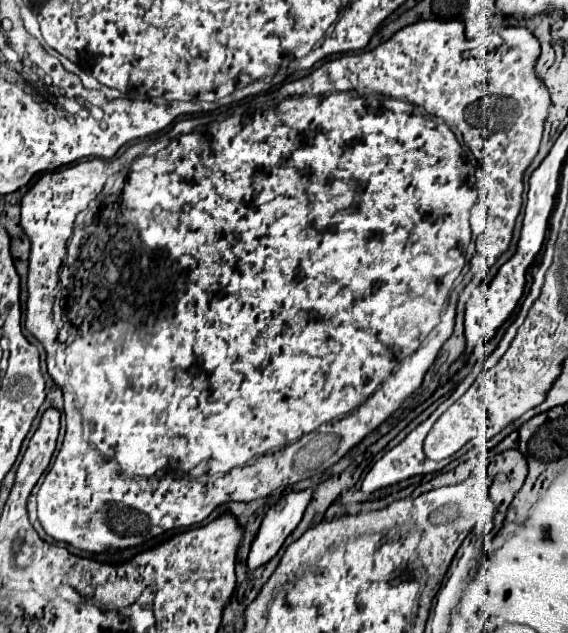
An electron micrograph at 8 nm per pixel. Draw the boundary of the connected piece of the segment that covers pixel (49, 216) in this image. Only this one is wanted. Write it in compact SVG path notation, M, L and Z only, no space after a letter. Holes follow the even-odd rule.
M460 16L460 18L454 18L454 19L450 19L450 20L448 20L448 21L442 21L442 20L420 20L420 22L416 22L416 24L410 24L410 26L408 26L408 28L402 28L402 30L400 30L400 32L396 32L396 34L394 34L394 36L392 36L392 38L390 38L390 40L388 40L388 42L384 42L384 44L380 44L380 46L378 46L378 48L374 48L374 50L372 50L372 52L359 52L359 53L356 53L356 54L355 54L355 53L352 53L352 54L348 54L348 55L347 55L347 54L343 54L343 55L341 55L341 56L340 56L340 58L334 58L334 60L328 60L328 62L324 62L324 64L322 64L322 66L320 66L320 68L318 68L318 70L316 70L316 72L312 72L312 74L310 74L310 76L306 76L306 78L302 78L302 80L296 80L296 82L294 82L294 94L312 94L312 92L324 92L324 94L312 94L312 96L284 96L284 100L276 100L276 90L274 90L274 92L268 92L268 94L264 94L264 96L258 96L258 98L254 98L254 100L256 100L256 102L254 102L254 110L246 110L246 112L242 112L242 114L234 114L234 116L228 116L228 118L224 118L224 120L220 120L220 122L218 122L218 120L216 120L216 122L210 122L210 124L198 124L198 122L196 122L196 118L192 118L192 120L184 120L184 122L180 122L180 124L174 124L174 126L172 126L172 128L170 128L170 130L168 130L168 132L166 132L166 134L162 134L162 136L160 136L160 138L156 138L156 140L144 140L144 142L138 142L138 144L136 144L136 146L132 146L132 148L130 148L130 150L128 150L128 154L124 154L124 156L122 156L122 158L120 158L120 160L122 160L122 164L124 164L124 168L122 168L122 170L120 170L120 176L118 176L118 160L100 160L100 158L94 158L94 160L86 160L86 162L78 162L78 164L74 164L74 166L70 166L70 168L64 168L64 170L58 170L58 172L46 172L46 174L42 174L42 176L40 176L40 178L38 178L38 180L36 180L36 184L34 184L34 186L32 186L32 188L30 188L30 190L28 190L28 192L26 192L26 196L24 196L24 198L22 198L22 222L20 222L20 224L22 224L22 228L26 228L26 234L28 234L28 238L30 238L30 242L32 242L32 252L30 252L30 272L28 272L28 304L26 304L26 322L24 322L24 326L26 326L26 330L28 330L28 332L30 332L30 334L32 334L32 336L34 336L34 338L36 338L36 340L38 340L38 342L42 342L42 346L44 346L44 350L46 350L46 354L48 354L48 372L50 372L50 374L52 374L52 378L54 378L54 380L56 380L56 384L58 384L58 386L60 386L60 388L68 388L68 392L64 392L64 416L66 416L66 422L68 422L68 424L66 424L66 436L64 436L64 442L62 442L62 450L60 450L60 454L58 454L58 458L56 458L56 462L54 462L54 466L52 466L52 468L50 468L50 472L48 472L48 476L46 476L46 478L44 478L44 482L42 482L42 486L40 486L40 490L38 490L38 510L40 510L40 512L38 512L38 520L40 520L40 524L42 524L42 528L44 528L44 532L46 532L46 534L48 534L48 536L50 536L50 538L54 538L54 540L58 540L58 542L66 542L66 544L70 544L70 546L74 546L74 548L78 548L78 550L84 550L84 552L92 552L92 554L102 554L102 552L106 552L106 550L112 550L112 548L114 548L114 552L118 552L118 550L126 550L126 548L134 548L134 546L140 546L140 544L144 544L144 542L146 542L146 540L148 540L148 538L156 538L156 536L160 536L160 534L164 534L164 532L168 532L168 530L174 530L174 528L186 528L186 526L192 526L192 524L198 524L198 522L202 522L202 520L206 520L206 518L208 518L208 516L210 516L210 514L212 514L212 512L214 512L214 508L218 508L218 506L222 506L222 504L226 504L226 502L252 502L252 500L258 500L258 498L266 498L266 496L268 496L268 494L270 494L270 492L274 492L274 490L276 490L276 488L280 488L280 486L286 486L286 484L294 484L294 482L298 482L298 480L300 480L300 481L301 481L301 480L304 480L304 479L307 479L307 478L305 478L305 477L304 477L304 474L303 474L303 473L305 473L305 472L308 472L308 473L309 473L309 475L310 475L310 474L312 474L312 472L318 472L318 473L322 473L322 472L324 472L324 471L325 471L325 470L326 470L326 469L328 469L328 468L329 468L329 467L330 467L330 466L332 466L332 465L333 465L333 464L335 464L335 463L336 463L336 462L337 462L337 461L339 461L339 460L340 460L340 458L342 458L342 457L343 457L343 456L345 456L345 455L346 455L346 454L347 454L347 453L348 453L348 452L349 452L349 451L350 451L350 450L351 450L351 449L352 449L352 448L354 448L354 447L355 447L355 446L356 446L356 444L358 444L358 442L362 442L362 440L364 440L364 436L368 436L368 434L370 434L370 432L372 432L372 430L376 430L376 428L378 428L378 426L380 426L380 424L382 424L382 422L384 422L384 420L386 420L386 418L390 418L390 416L392 416L392 414L394 414L394 412L396 412L396 410L398 410L398 408L400 408L400 404L402 404L402 402L404 402L404 400L406 400L406 398L408 398L408 396L410 396L410 394L412 394L412 392L414 392L414 390L416 390L416 388L420 388L420 384L422 384L422 378L424 378L424 374L426 374L426 370L428 370L428 368L430 368L430 366L432 366L432 362L434 362L434 358L436 358L436 354L438 354L438 350L440 350L440 348L442 348L442 344L444 344L444 342L446 342L446 340L448 340L448 338L450 338L450 334L454 334L454 331L453 331L453 333L452 333L452 330L454 330L454 328L456 328L456 317L455 317L455 326L454 326L454 316L456 316L456 314L458 314L458 306L460 306L460 300L464 300L464 306L462 306L462 316L464 316L464 313L465 313L465 307L466 307L466 303L467 303L467 301L468 301L468 299L469 299L469 298L470 298L470 296L471 296L471 294L472 294L472 292L473 292L473 291L474 291L474 289L475 289L475 288L476 288L476 287L477 287L477 286L478 286L478 285L479 285L479 284L480 284L480 283L481 283L481 282L482 282L482 281L483 281L483 280L484 280L484 279L485 279L485 278L486 278L486 276L487 276L487 275L488 275L488 273L489 273L489 271L490 271L490 269L491 269L491 267L492 267L492 266L493 266L493 265L494 265L494 262L496 262L496 260L498 260L498 256L500 256L500 254L502 254L502 252L506 252L506 250L508 250L508 244L510 244L510 238L512 238L512 230L514 230L514 222L516 222L516 218L518 218L518 212L520 212L520 208L522 208L522 178L524 178L524 172L526 172L526 168L528 168L528 166L530 166L530 162L532 162L532 160L534 160L534 156L536 156L536 154L538 154L538 148L540 148L540 140L542 140L542 132L544 132L544 122L546 122L546 118L548 118L548 108L550 108L550 104L552 104L552 100L550 100L550 92L548 92L548 88L546 88L546 86L544 86L544 82L542 82L542 80L540 80L540 78L538 78L538 76L536 76L536 70L534 70L534 66L536 66L536 60L538 60L538 56L540 56L540 42L538 42L538 40L536 40L536 36L534 36L534 34L532 34L532 32L530 32L530 30L528 30L528 28L520 28L520 26L504 26L504 28L490 28L490 30L488 30L488 32L486 32L486 42L482 42L482 38L480 38L480 36L476 36L476 38L466 38L466 34L464 34L464 22L463 22L463 21L462 21L462 16ZM336 68L344 68L344 70L342 70L342 74L338 74L338 72L336 72ZM304 86L308 86L308 92L300 92L300 88L304 88ZM432 116L436 116L436 118L442 118L442 120L444 120L444 122L446 122L446 124L450 124L450 126L452 126L452 128L454 128L454 130L458 130L458 132L460 132L460 134L462 134L462 140L464 140L464 144L466 144L466 146L468 146L468 148L470 148L470 150L472 150L472 152L474 152L474 156L476 156L476 160L478 160L478 164L480 164L480 166L482 166L482 168L484 168L484 172L486 172L486 178L488 178L488 183L476 183L476 168L474 168L474 166L472 166L472 164L470 164L470 162L468 162L468 158L466 158L466 154L464 154L464 150L462 150L462 146L460 146L460 142L458 142L458 140L456 140L456 136L454 136L454 132L452 132L452 130L450 130L450 128L448 128L448 126L446 126L446 124L444 124L444 122L440 122L440 120L436 120L436 118L432 118ZM432 198L434 198L434 232L432 232ZM470 227L476 227L476 228L477 228L477 229L476 229L476 232L477 232L477 235L476 235L476 238L475 238L475 252L474 252L474 255L473 255L473 257L472 257L472 258L471 258L471 260L470 260L470 261L469 261L469 264L470 264L470 267L482 267L482 274L479 274L479 273L476 273L476 274L475 274L475 275L474 275L474 276L473 276L473 278L472 278L472 279L471 279L471 281L470 281L470 282L469 282L469 283L468 283L468 284L467 284L467 286L466 286L466 287L465 287L465 288L464 288L464 284L460 284L460 286L456 286L456 288L454 288L454 292L452 292L452 286L454 286L454 280L456 280L456 278L458 278L458 276L460 276L460 272L462 272L462 268L464 268L464 262L466 262L466 248L468 248L468 244L470 244L470 238L472 238L472 232L470 232ZM54 300L58 300L58 304L60 304L60 308L62 308L62 316L60 316L60 328L64 328L64 332L68 332L68 336L64 336L64 340L68 340L68 344L64 344L64 346L62 346L62 342L58 342L58 326L56 326L56 324L54 324L54 320L52 320L52 304L54 304ZM80 416L82 416L82 420L84 420L84 422L88 422L88 426L90 426L90 440L88 440L88 428L84 428L84 422L82 422L82 420L80 420ZM310 433L311 433L311 438L312 438L312 440L310 440L310 442L308 442L308 444L306 444L306 446L302 446L302 450L300 450L300 452L298 452L298 446L296 446L296 442L298 442L298 441L299 441L299 440L300 440L300 439L301 439L301 438L302 438L302 437L303 437L303 436L304 436L304 435L307 435L307 434L310 434ZM296 452L298 452L298 456L296 456L296 460L298 460L298 466L304 466L304 464L306 464L306 458L308 458L308 460L312 460L312 462L308 462L308 466L310 466L310 464L312 464L312 466L314 466L314 470L300 470L300 468L296 468L296 466L292 466L292 458L294 458L294 454L296 454Z

